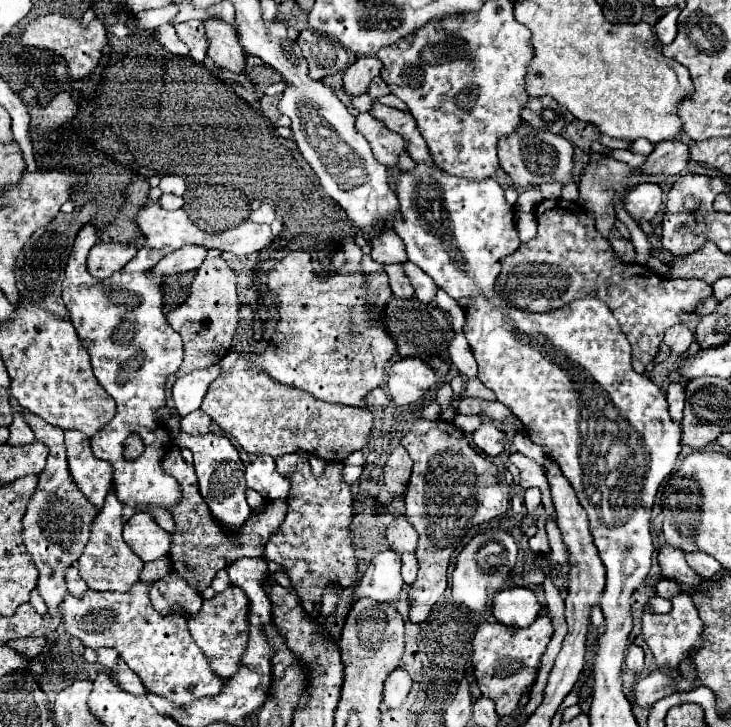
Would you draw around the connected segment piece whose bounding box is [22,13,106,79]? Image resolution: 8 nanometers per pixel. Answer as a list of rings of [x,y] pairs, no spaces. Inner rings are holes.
[[[56,13],[56,15],[46,15],[46,17],[38,17],[38,19],[30,21],[22,35],[22,45],[42,47],[42,49],[48,49],[48,51],[64,57],[68,63],[70,75],[74,79],[82,79],[98,65],[102,47],[106,45],[106,31],[104,31],[104,25],[96,19],[88,27],[82,27],[80,21],[72,21],[72,19]]]

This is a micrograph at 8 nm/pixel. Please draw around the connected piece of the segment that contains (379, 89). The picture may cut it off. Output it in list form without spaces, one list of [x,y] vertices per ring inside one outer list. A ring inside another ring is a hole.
[[[376,77],[376,79],[370,83],[370,87],[368,87],[368,95],[370,95],[372,99],[378,99],[378,97],[388,95],[388,93],[390,93],[390,89],[388,89],[388,85],[386,85],[380,77]]]

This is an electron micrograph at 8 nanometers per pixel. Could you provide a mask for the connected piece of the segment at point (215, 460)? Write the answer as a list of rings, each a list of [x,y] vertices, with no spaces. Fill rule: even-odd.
[[[180,431],[176,435],[176,445],[180,449],[190,449],[194,453],[194,469],[198,475],[200,495],[208,503],[212,515],[218,519],[220,525],[226,529],[238,529],[250,515],[250,505],[246,503],[246,467],[240,459],[238,449],[234,443],[222,433],[206,433],[206,435],[188,435]]]

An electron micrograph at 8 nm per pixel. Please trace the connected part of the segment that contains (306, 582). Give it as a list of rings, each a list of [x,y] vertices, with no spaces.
[[[282,455],[276,459],[278,471],[290,475],[292,487],[288,497],[288,517],[280,531],[270,537],[266,543],[264,555],[268,561],[282,565],[288,571],[288,577],[294,583],[296,593],[300,595],[304,609],[318,617],[320,597],[324,587],[330,581],[338,581],[342,587],[356,583],[356,555],[352,549],[352,533],[350,523],[354,517],[354,501],[350,487],[342,485],[342,461],[334,461],[326,465],[322,477],[314,479],[310,473],[310,465],[300,455]]]

